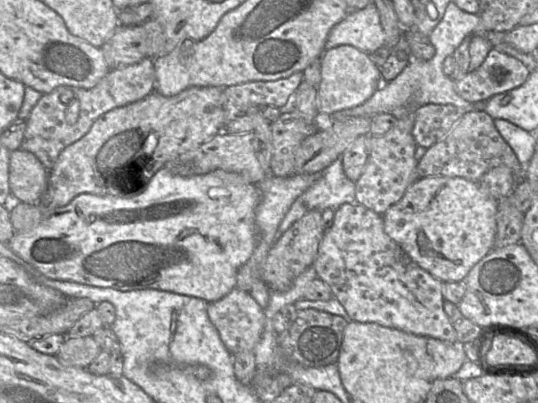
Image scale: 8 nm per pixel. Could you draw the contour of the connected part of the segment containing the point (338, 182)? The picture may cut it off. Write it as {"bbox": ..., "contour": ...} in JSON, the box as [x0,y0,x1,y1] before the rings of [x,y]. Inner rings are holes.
{"bbox":[278,156,357,237],"contour":[[[342,156],[320,172],[318,180],[300,195],[278,227],[278,237],[312,210],[338,209],[343,204],[357,205],[356,183],[349,180],[342,165]]]}

